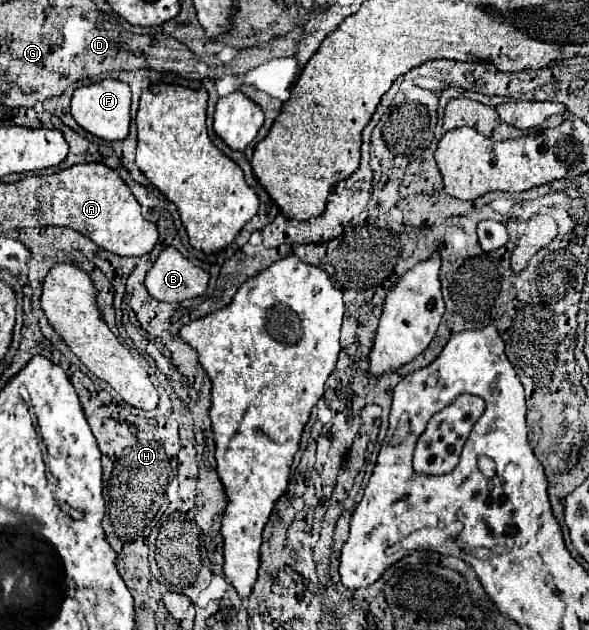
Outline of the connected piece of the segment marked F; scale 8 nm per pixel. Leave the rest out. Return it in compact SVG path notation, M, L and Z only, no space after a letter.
M103 79L91 85L77 87L73 91L71 115L77 121L77 125L89 131L91 135L105 141L115 141L115 139L125 139L129 133L129 121L131 121L129 105L131 105L131 87L117 79Z

